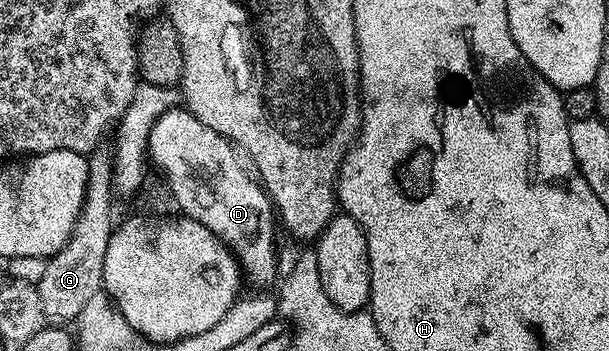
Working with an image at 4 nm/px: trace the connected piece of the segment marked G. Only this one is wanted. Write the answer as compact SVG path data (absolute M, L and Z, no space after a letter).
M104 150L94 152L88 159L87 193L78 222L74 222L72 237L57 256L51 257L40 276L38 287L45 317L52 322L72 322L95 294L103 289L106 249L112 237L112 200L114 177L111 155Z

